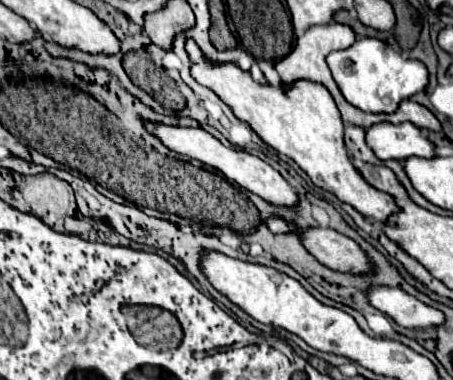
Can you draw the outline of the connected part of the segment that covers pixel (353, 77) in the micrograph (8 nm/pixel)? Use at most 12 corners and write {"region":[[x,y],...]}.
{"region":[[358,37],[326,61],[344,99],[392,113],[428,85],[424,63]]}

